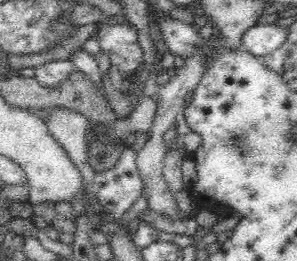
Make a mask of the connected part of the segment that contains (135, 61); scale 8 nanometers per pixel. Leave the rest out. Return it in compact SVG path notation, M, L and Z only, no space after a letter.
M105 25L98 29L96 36L101 50L108 53L111 63L115 63L124 76L137 73L142 61L142 49L135 27Z

